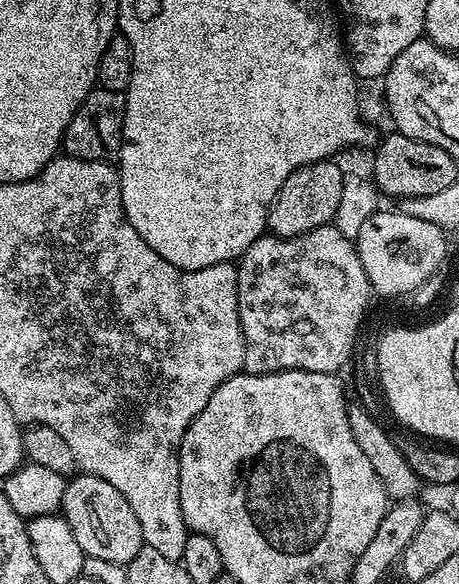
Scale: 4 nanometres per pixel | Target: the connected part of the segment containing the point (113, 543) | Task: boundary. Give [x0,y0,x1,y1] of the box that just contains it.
[60,471,145,566]

